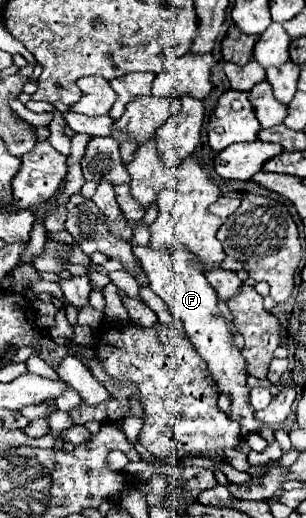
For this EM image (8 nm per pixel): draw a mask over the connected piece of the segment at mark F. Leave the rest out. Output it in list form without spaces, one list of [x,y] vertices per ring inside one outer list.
[[[138,246],[134,248],[134,254],[150,280],[150,290],[168,304],[176,320],[182,322],[188,342],[206,362],[216,392],[230,396],[228,416],[237,420],[248,431],[258,428],[262,422],[256,420],[254,410],[250,408],[250,390],[246,386],[246,360],[232,340],[228,320],[218,310],[218,298],[214,296],[214,288],[206,284],[202,272],[194,272],[194,268],[190,268],[190,260],[186,260],[186,252],[182,252],[182,248],[172,248],[170,252],[154,252],[148,246]]]

